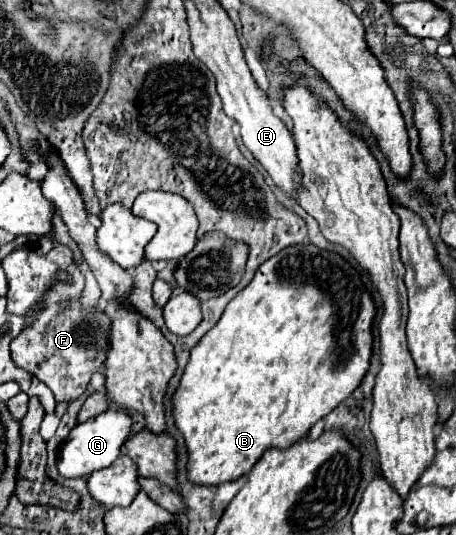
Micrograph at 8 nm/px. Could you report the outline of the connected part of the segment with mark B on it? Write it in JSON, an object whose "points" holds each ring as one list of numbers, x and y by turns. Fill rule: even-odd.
{"points":[[296,244,296,246,284,248,282,252,278,252,270,260,266,260,256,270,256,276,252,278,252,282,228,302,228,306,224,308,216,326,212,326,212,330,208,330,206,336,192,348,188,366,184,368,180,384,172,396,174,424,182,432,184,442,186,442,186,452,188,452,188,464,186,464,188,480,196,486,218,486,224,482,234,482,234,480,242,478,244,474,248,474,266,450,290,448,294,442,306,438,312,424,316,424,332,408,336,408,340,402,344,402,352,394,352,390,356,390,356,386,362,382,362,378,368,370,368,358,370,358,370,348,372,348,370,326,372,326,374,314,376,314,376,308,362,282,362,276,342,256,320,250,312,244,306,244,306,246]]}

